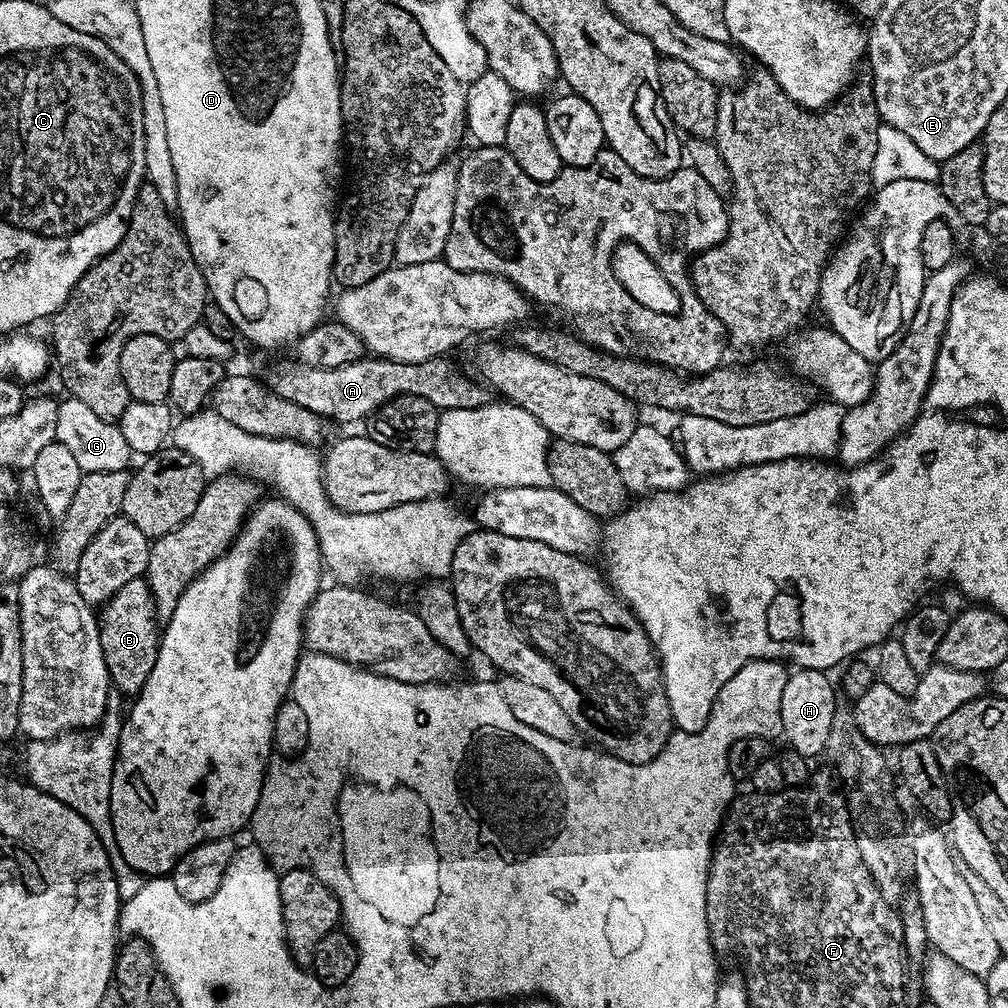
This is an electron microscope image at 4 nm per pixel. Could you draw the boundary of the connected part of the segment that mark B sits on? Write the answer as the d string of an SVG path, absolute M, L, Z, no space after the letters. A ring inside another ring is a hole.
M141 578L126 582L122 590L108 599L99 609L100 641L102 654L106 658L106 670L111 687L116 688L127 698L139 696L150 670L154 670L156 655L160 649L161 629L158 627L156 603L147 579ZM157 624L157 628L156 628Z

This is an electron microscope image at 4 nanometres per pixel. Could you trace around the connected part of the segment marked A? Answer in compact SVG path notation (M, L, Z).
M363 358L349 365L338 366L337 369L320 369L299 362L276 364L269 370L266 383L274 394L286 398L286 402L294 402L294 406L302 406L325 421L337 420L340 424L367 421L372 413L399 396L426 398L426 402L441 410L480 408L489 403L489 389L479 379L476 381L463 376L446 361L437 358L407 364L383 358Z

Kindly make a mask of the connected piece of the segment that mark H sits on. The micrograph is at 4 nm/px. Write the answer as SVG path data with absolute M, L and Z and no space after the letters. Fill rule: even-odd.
M819 668L795 669L789 673L785 689L782 690L781 735L788 740L787 747L791 751L802 754L809 760L815 759L816 755L821 755L827 749L830 730L838 711L838 694L827 676L829 675Z

